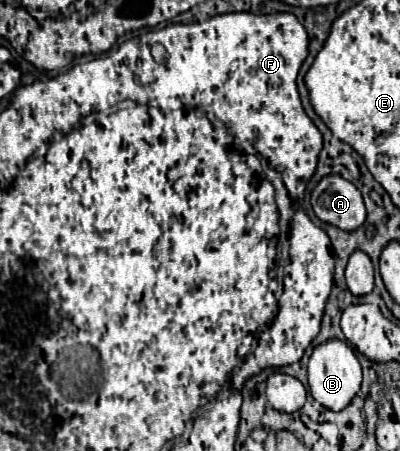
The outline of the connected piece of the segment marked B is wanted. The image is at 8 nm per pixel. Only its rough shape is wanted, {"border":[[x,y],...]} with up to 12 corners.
{"border":[[341,339],[309,357],[315,401],[339,411],[361,385],[355,351]]}

